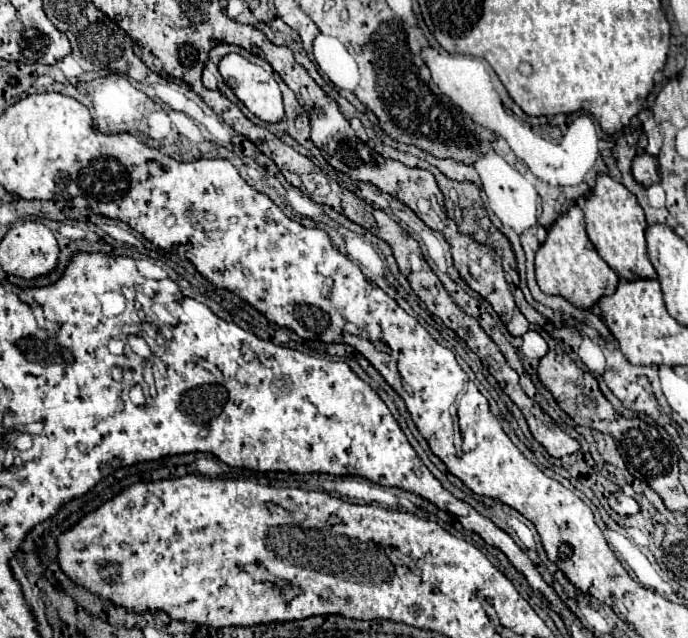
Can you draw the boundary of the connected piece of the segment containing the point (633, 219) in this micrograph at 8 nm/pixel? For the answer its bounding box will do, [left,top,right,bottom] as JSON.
[583,175,657,281]

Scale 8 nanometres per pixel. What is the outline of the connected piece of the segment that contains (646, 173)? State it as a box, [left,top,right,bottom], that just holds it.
[633,153,661,187]

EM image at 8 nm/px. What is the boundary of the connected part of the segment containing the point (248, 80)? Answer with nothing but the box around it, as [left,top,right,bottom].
[219,55,283,123]

